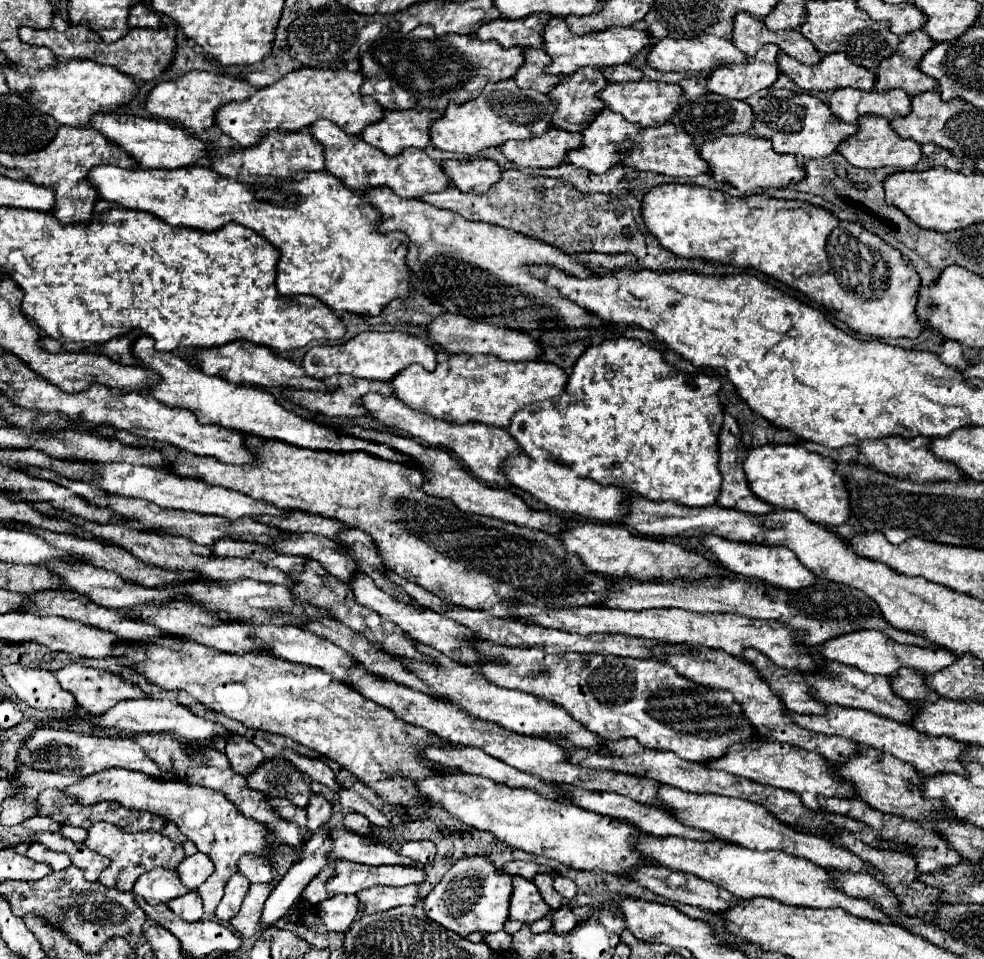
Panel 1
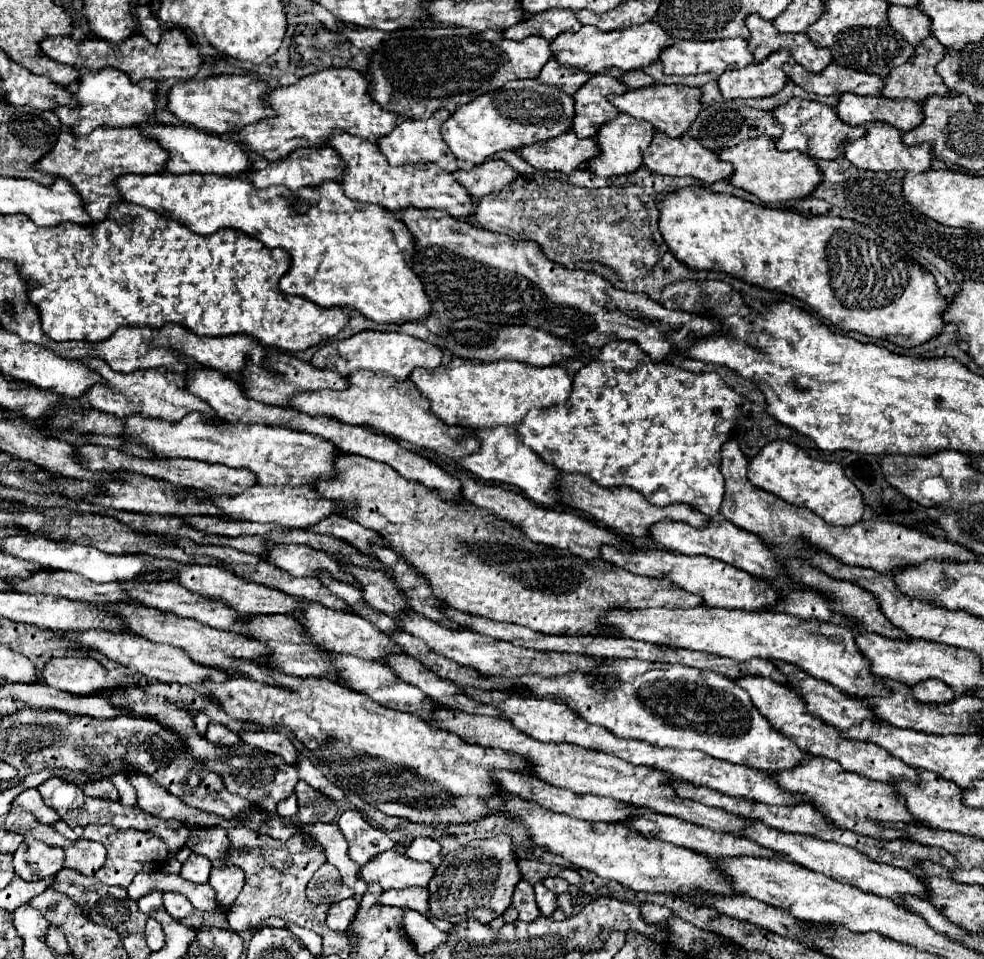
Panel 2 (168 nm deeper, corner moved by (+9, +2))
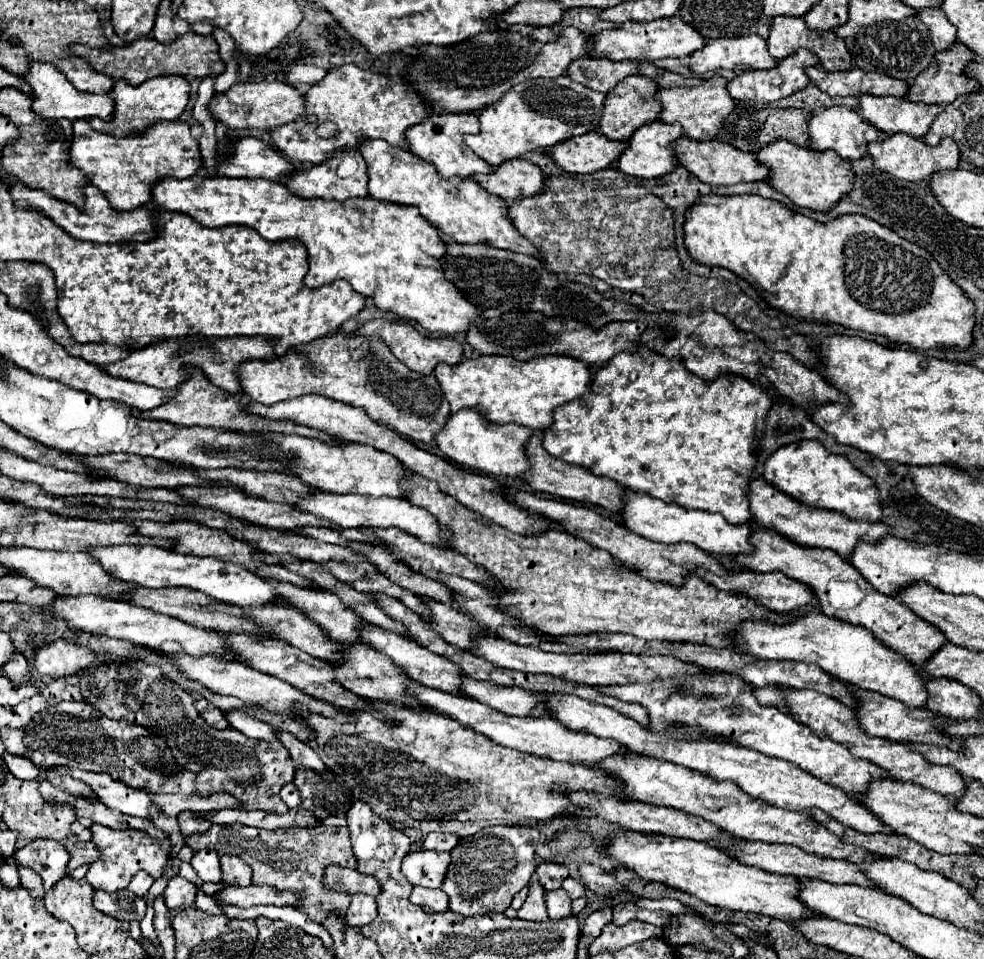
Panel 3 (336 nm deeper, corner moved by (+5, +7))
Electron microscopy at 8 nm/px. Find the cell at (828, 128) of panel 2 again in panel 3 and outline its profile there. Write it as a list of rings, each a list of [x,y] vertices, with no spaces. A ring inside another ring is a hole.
[[[829,107],[829,109],[821,109],[821,111],[813,111],[811,119],[809,119],[809,149],[813,151],[825,151],[825,149],[833,149],[839,157],[843,159],[859,159],[865,155],[867,151],[867,143],[869,141],[879,141],[887,137],[885,133],[881,133],[879,129],[873,129],[873,125],[865,123],[863,117],[849,107]]]

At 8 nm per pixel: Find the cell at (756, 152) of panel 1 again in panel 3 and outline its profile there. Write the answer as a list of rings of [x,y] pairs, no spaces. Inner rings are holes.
[[[773,141],[755,153],[757,161],[769,169],[767,183],[789,197],[799,207],[809,207],[815,211],[829,211],[841,197],[845,197],[853,187],[853,173],[849,161],[841,159],[833,151],[811,151],[807,147],[793,145],[789,141]]]

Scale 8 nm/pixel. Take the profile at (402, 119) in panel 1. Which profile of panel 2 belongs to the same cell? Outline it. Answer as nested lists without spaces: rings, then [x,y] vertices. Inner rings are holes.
[[[439,110],[437,114],[433,114],[429,120],[413,120],[407,118],[401,124],[397,124],[397,128],[387,134],[385,138],[379,138],[379,148],[381,152],[387,156],[387,160],[393,166],[405,166],[405,164],[437,164],[441,166],[445,172],[455,172],[461,168],[459,160],[455,158],[455,154],[449,150],[449,146],[445,144],[443,136],[441,136],[441,124],[451,116],[449,110]]]

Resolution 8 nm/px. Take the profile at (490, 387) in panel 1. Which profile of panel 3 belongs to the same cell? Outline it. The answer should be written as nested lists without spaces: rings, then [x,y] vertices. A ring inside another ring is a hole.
[[[481,355],[475,359],[461,361],[457,365],[437,365],[435,377],[449,401],[451,413],[473,407],[487,421],[505,425],[517,423],[533,431],[541,431],[553,423],[551,411],[571,399],[581,397],[589,391],[589,365],[561,355],[545,355],[533,361],[517,361],[513,357],[501,355]]]

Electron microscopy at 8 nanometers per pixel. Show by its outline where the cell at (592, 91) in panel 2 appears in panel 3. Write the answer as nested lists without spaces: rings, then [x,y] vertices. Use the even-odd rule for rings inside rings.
[[[631,75],[625,77],[623,81],[619,81],[605,97],[603,103],[603,115],[599,121],[599,131],[609,137],[609,139],[617,139],[617,141],[627,141],[627,137],[639,129],[645,123],[651,123],[657,119],[659,113],[659,103],[657,99],[653,99],[653,95],[657,93],[657,85],[653,79],[649,77],[641,77],[641,75]]]

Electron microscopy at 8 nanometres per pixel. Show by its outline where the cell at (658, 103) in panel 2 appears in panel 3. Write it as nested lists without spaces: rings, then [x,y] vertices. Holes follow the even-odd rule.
[[[713,75],[711,79],[705,79],[697,87],[673,87],[673,89],[659,89],[655,93],[655,99],[661,101],[659,121],[663,123],[681,123],[683,133],[697,141],[707,141],[717,135],[717,129],[721,127],[723,117],[735,109],[733,99],[729,97],[725,89],[727,81],[721,75]]]

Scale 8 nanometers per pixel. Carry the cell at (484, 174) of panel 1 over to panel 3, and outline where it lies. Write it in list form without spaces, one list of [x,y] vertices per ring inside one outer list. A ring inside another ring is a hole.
[[[507,159],[491,173],[477,173],[471,179],[477,181],[491,195],[497,195],[505,201],[539,193],[545,183],[545,175],[541,173],[541,169],[525,159]]]

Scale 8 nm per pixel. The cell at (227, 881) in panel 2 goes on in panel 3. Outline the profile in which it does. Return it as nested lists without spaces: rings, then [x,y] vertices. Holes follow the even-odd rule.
[[[223,855],[221,857],[221,871],[225,885],[249,885],[251,883],[251,869],[241,857]]]

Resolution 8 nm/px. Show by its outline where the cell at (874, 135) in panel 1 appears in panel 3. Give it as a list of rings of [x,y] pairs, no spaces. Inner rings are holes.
[[[893,133],[883,141],[875,141],[867,145],[867,155],[873,159],[873,165],[885,173],[891,173],[897,179],[903,181],[921,181],[927,179],[933,171],[943,171],[943,169],[957,169],[959,165],[959,149],[957,143],[949,137],[943,137],[939,145],[929,147],[923,141],[907,135],[907,133]]]

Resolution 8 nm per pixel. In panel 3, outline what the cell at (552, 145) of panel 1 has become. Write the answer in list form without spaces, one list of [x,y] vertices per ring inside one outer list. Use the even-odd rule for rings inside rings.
[[[593,131],[557,143],[549,149],[549,157],[567,173],[595,173],[611,167],[625,149],[625,141],[611,141]]]

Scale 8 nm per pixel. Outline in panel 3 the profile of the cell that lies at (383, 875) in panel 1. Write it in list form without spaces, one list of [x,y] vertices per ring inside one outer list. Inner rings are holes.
[[[411,851],[403,857],[401,873],[411,885],[437,889],[447,873],[449,853],[437,851]]]

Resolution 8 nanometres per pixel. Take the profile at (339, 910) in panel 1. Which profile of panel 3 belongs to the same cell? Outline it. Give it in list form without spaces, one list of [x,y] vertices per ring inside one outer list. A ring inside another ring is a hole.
[[[363,893],[353,895],[353,901],[351,901],[349,911],[347,911],[347,915],[345,915],[347,925],[353,925],[353,927],[369,925],[375,917],[377,917],[375,897],[371,897],[371,895],[363,895]]]

